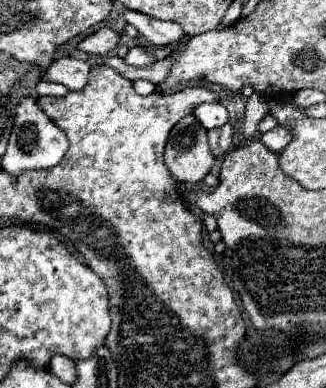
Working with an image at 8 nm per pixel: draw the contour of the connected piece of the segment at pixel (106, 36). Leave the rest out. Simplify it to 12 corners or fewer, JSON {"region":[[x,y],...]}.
{"region":[[99,28],[79,42],[79,50],[107,54],[119,44],[117,32]]}

